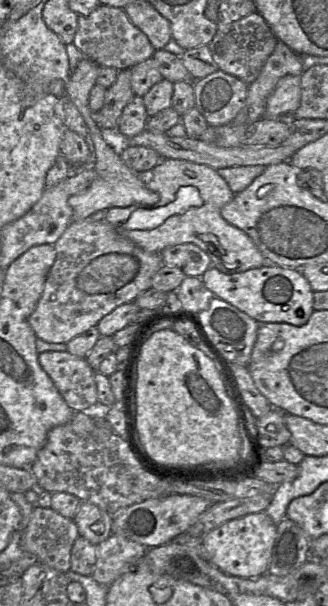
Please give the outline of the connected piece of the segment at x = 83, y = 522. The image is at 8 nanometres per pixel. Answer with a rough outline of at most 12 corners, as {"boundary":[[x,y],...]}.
{"boundary":[[82,501],[73,520],[95,546],[112,534],[112,515]]}

